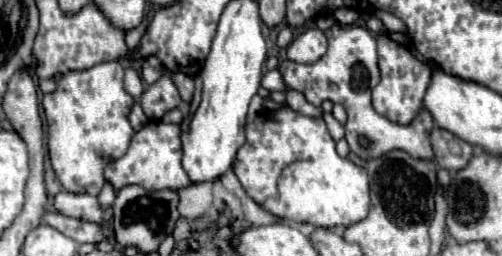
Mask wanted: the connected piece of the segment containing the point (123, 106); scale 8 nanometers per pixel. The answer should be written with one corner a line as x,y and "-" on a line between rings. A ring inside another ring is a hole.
100,62
88,70
60,76
56,92
44,94
48,154
66,192
98,196
104,184
104,168
118,160
130,144
134,130
126,116
134,98
122,88
122,76
124,68
118,62

